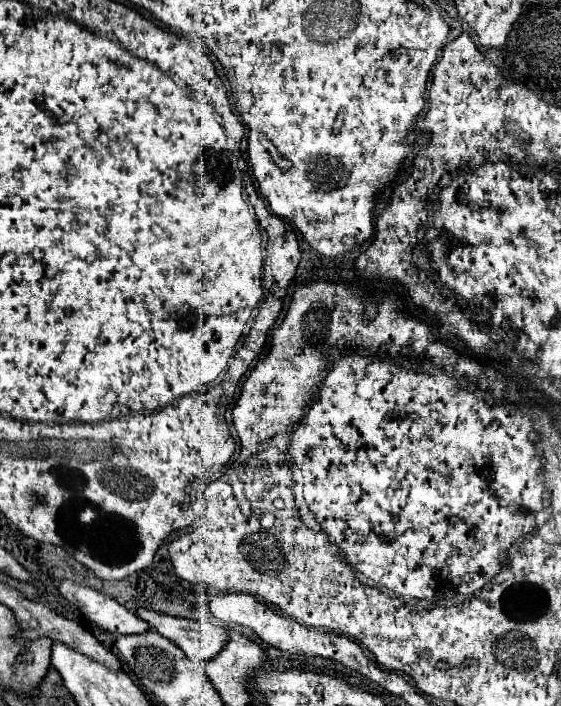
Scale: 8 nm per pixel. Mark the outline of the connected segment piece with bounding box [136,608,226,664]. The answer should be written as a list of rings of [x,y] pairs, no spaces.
[[[144,608],[136,610],[136,614],[146,620],[150,628],[180,646],[184,654],[196,664],[210,662],[226,646],[226,628],[222,626],[190,618],[176,618]]]

